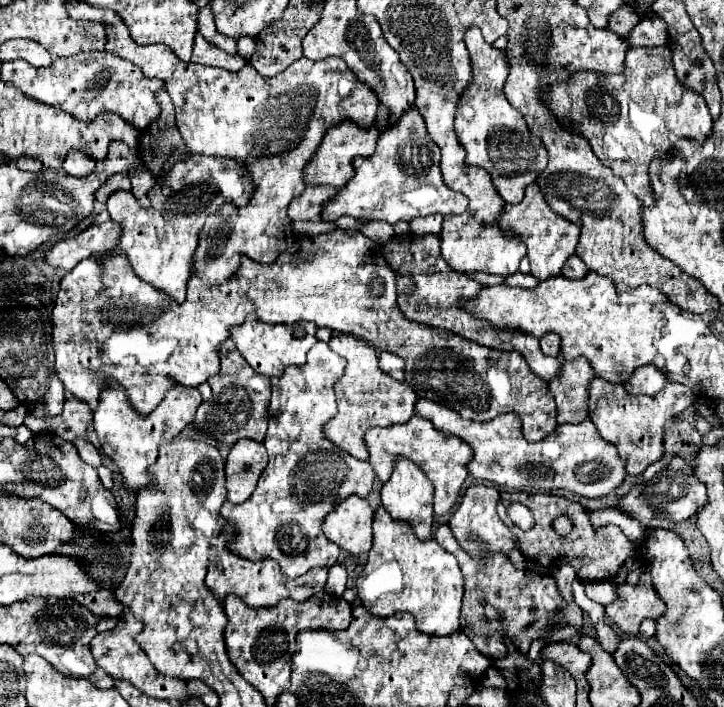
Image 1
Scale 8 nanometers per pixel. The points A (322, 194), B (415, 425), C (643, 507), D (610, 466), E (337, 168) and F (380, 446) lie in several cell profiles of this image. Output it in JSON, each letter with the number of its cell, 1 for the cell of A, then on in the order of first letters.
{"A":1,"B":2,"C":3,"D":4,"E":5,"F":2}

